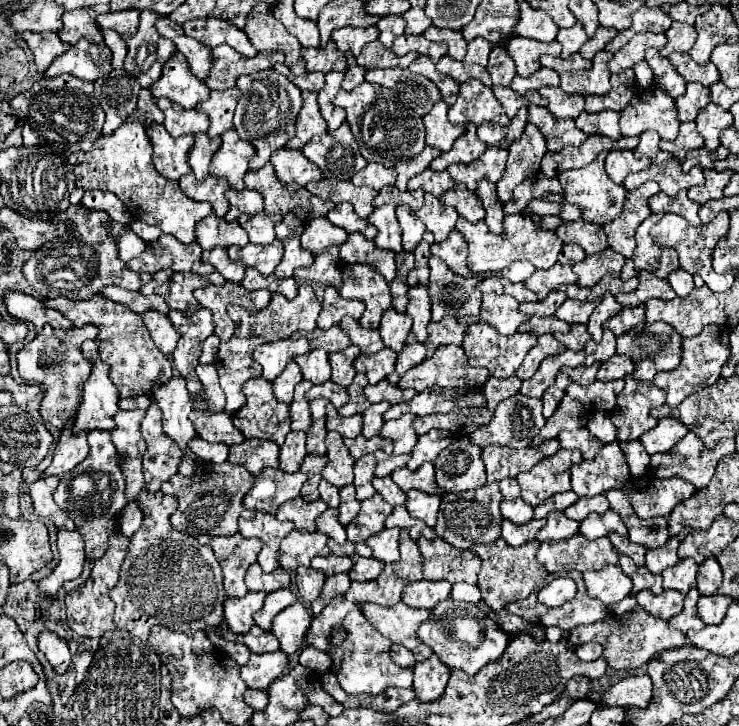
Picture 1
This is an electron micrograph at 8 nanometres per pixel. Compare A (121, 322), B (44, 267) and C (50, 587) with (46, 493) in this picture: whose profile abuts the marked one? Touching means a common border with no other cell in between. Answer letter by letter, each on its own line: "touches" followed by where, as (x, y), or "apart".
A: apart
B: apart
C: touches (67, 529)

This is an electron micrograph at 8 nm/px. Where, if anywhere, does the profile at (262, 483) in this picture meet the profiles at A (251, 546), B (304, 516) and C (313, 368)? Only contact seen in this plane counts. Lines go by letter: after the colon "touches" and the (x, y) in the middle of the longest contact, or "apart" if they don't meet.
A: apart
B: touches (285, 502)
C: apart

